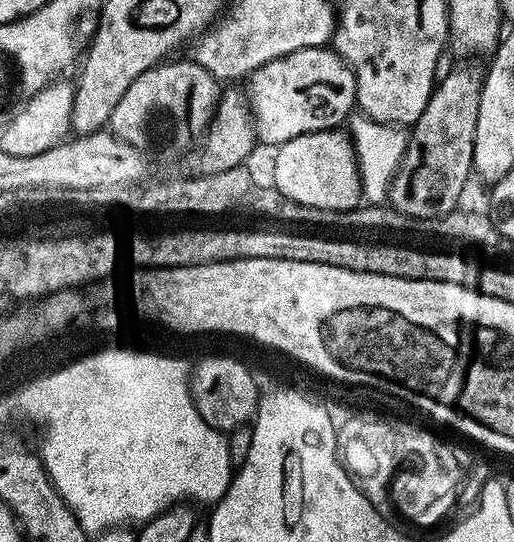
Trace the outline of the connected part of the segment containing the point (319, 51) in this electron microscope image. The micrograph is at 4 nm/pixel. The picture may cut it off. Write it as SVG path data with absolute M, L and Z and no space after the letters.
M328 46L298 48L298 52L262 64L262 68L248 75L246 93L257 139L270 148L280 147L304 133L343 127L357 109L356 77L352 67Z

